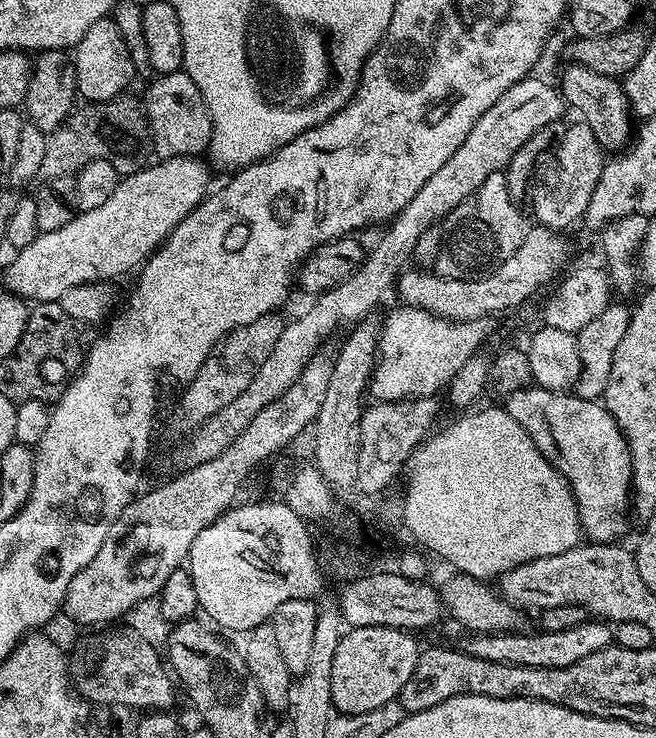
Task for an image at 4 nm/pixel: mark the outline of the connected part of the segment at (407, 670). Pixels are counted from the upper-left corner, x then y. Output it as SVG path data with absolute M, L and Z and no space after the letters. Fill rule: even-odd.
M386 625L349 627L343 633L334 653L334 662L331 663L330 698L333 709L337 713L349 716L366 710L378 710L378 706L386 706L386 702L399 697L402 686L414 674L414 666L418 666L421 645L416 645L417 638L411 631L403 628L387 628Z

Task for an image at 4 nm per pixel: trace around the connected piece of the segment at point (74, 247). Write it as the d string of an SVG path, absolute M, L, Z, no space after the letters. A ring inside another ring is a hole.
M171 156L161 159L161 164L153 163L141 172L123 177L103 206L85 212L77 211L66 226L41 232L34 242L30 242L30 246L19 249L15 253L16 261L4 272L3 283L8 291L28 302L58 302L66 290L74 290L74 286L112 282L115 276L124 276L131 268L139 269L180 225L180 221L185 220L209 195L208 168L202 161L194 156Z

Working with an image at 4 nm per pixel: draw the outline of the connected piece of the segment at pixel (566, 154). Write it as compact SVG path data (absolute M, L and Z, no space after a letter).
M575 122L568 129L563 129L554 149L556 156L556 177L545 188L535 189L531 197L532 212L536 215L535 223L553 230L565 230L571 224L580 224L584 219L586 206L590 206L590 194L598 186L598 178L606 163L605 153L594 138L590 126L583 122Z

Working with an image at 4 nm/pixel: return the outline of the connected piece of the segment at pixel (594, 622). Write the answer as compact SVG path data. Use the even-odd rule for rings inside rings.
M589 618L583 624L570 626L570 630L521 630L519 632L486 632L465 635L462 651L486 662L506 662L510 666L535 666L542 670L562 670L562 666L574 666L574 662L586 658L586 654L598 654L598 650L609 647L614 632L605 621Z

